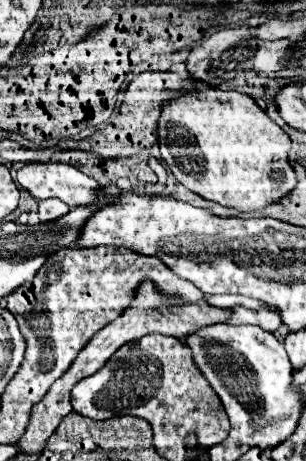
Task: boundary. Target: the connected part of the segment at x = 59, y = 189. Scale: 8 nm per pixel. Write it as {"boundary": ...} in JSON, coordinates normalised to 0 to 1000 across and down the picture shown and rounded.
{"boundary":[[[95,351],[56,369],[56,395],[121,434],[193,430],[225,451],[304,438],[304,416],[330,412],[304,386],[232,356]]]}

